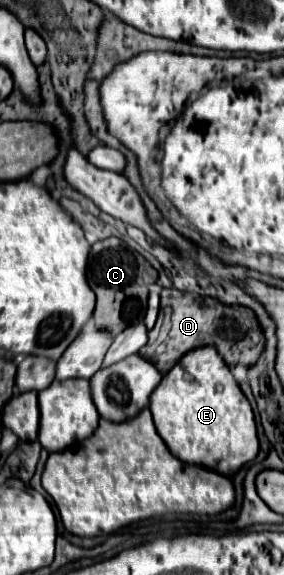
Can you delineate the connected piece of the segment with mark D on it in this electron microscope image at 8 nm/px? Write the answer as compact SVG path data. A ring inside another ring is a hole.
M173 287L163 289L159 319L149 331L149 343L139 351L139 355L151 361L161 375L167 375L167 371L171 371L185 353L207 345L213 345L229 367L235 367L239 363L251 367L265 349L265 337L255 313L247 307L227 307L217 299L195 297L193 293L183 293Z

